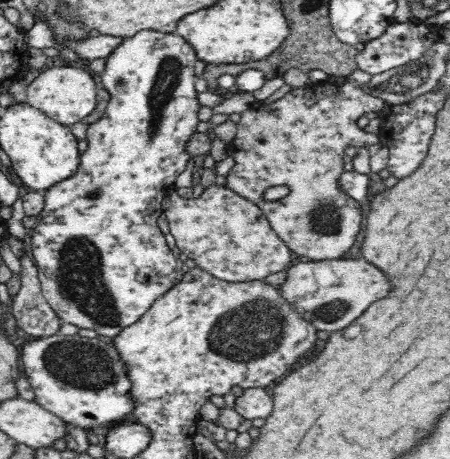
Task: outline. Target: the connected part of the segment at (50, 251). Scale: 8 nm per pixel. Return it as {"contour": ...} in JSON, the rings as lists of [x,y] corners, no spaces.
{"contour":[[[141,30],[130,38],[124,38],[106,57],[105,69],[100,73],[103,89],[110,93],[105,113],[95,123],[88,124],[86,135],[89,147],[81,155],[81,163],[75,175],[45,190],[45,205],[40,213],[41,221],[32,228],[30,250],[38,269],[41,291],[63,323],[71,323],[81,329],[93,329],[98,335],[114,338],[123,328],[133,325],[153,305],[154,301],[165,295],[175,285],[178,259],[173,257],[173,252],[165,242],[165,236],[157,226],[157,216],[162,212],[164,197],[173,190],[175,178],[185,171],[186,163],[191,158],[191,155],[185,151],[185,145],[191,135],[196,132],[197,124],[200,122],[197,112],[202,107],[195,90],[194,65],[197,60],[196,51],[183,36],[155,30]]]}

